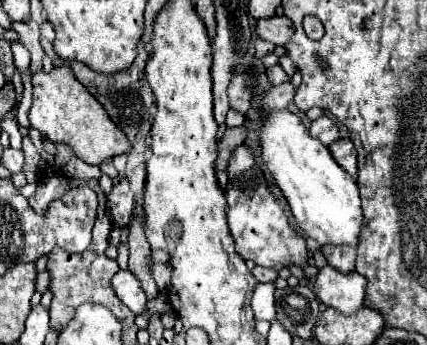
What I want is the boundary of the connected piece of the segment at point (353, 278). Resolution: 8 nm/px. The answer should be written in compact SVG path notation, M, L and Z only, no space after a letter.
M325 266L319 270L319 274L315 278L313 292L325 306L331 306L331 308L339 310L341 314L351 316L359 308L363 308L365 288L367 288L365 276L361 276L357 272L341 274L339 270Z

